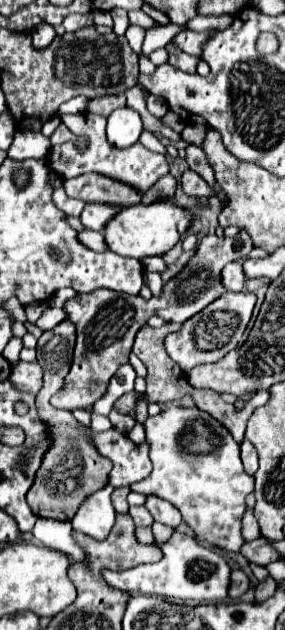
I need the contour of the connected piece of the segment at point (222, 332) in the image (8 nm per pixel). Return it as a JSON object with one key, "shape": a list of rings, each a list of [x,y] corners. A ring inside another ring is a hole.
{"shape":[[[248,291],[240,293],[224,293],[220,299],[212,301],[200,315],[188,319],[180,331],[166,337],[166,351],[168,355],[180,365],[184,373],[194,369],[200,363],[216,363],[226,357],[232,349],[240,347],[248,321],[252,317],[256,305],[256,295]]]}

